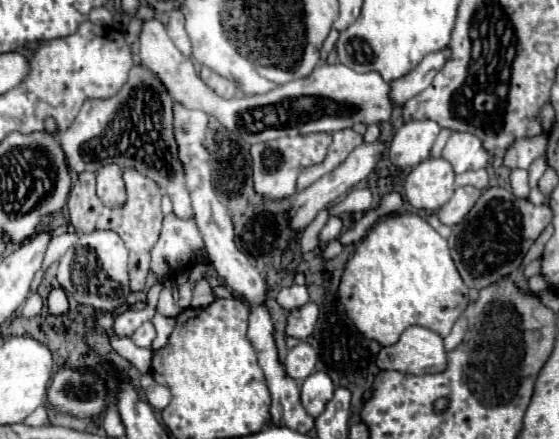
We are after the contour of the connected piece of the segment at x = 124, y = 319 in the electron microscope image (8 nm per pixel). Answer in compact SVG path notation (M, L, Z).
M126 311L121 313L117 319L115 319L115 325L113 325L113 329L115 331L115 335L119 335L119 337L131 337L133 333L135 333L135 329L139 327L141 321L147 321L147 319L151 319L155 313L143 313L143 311Z

